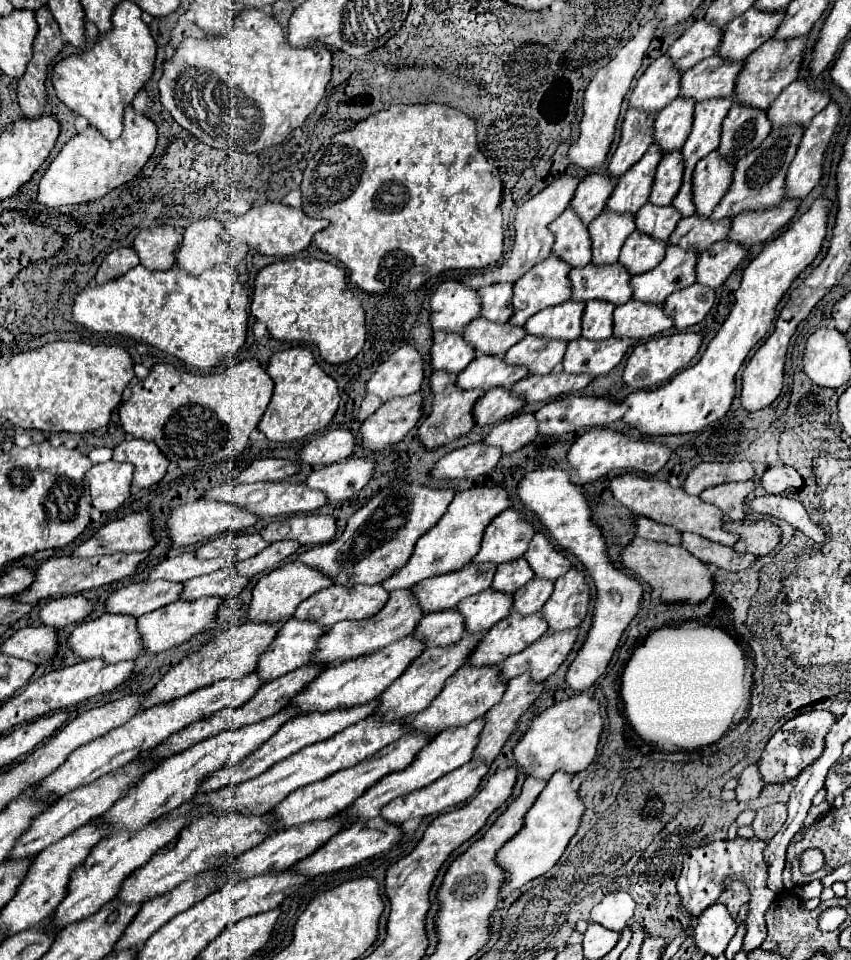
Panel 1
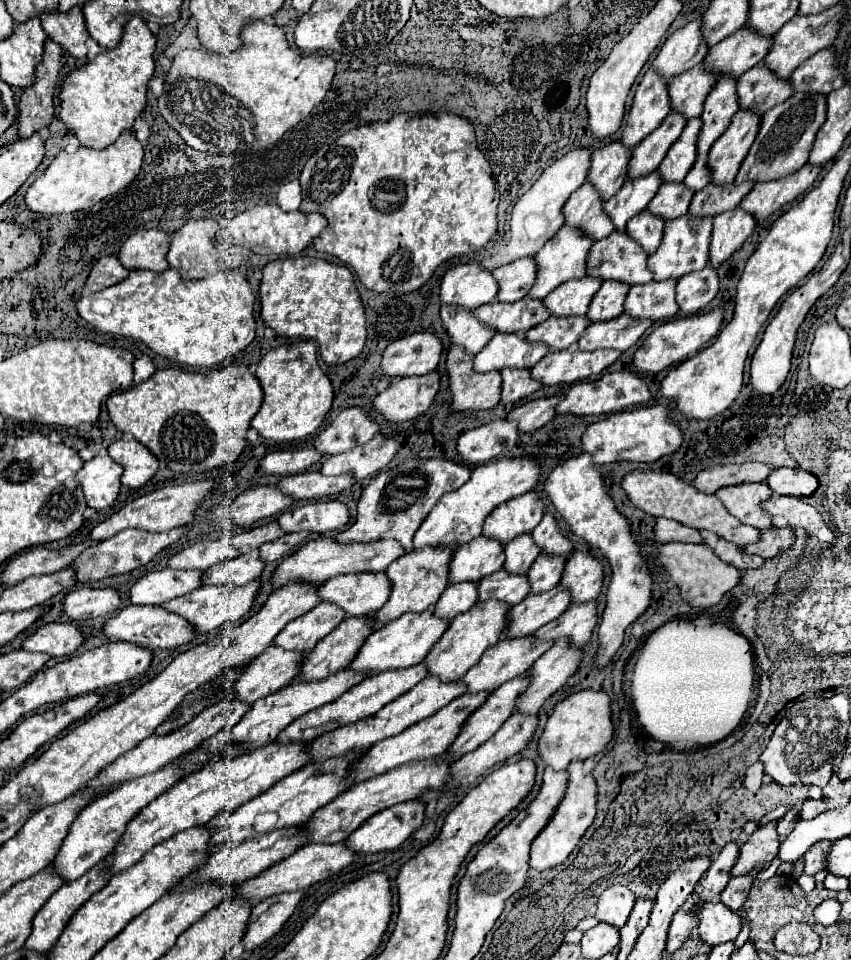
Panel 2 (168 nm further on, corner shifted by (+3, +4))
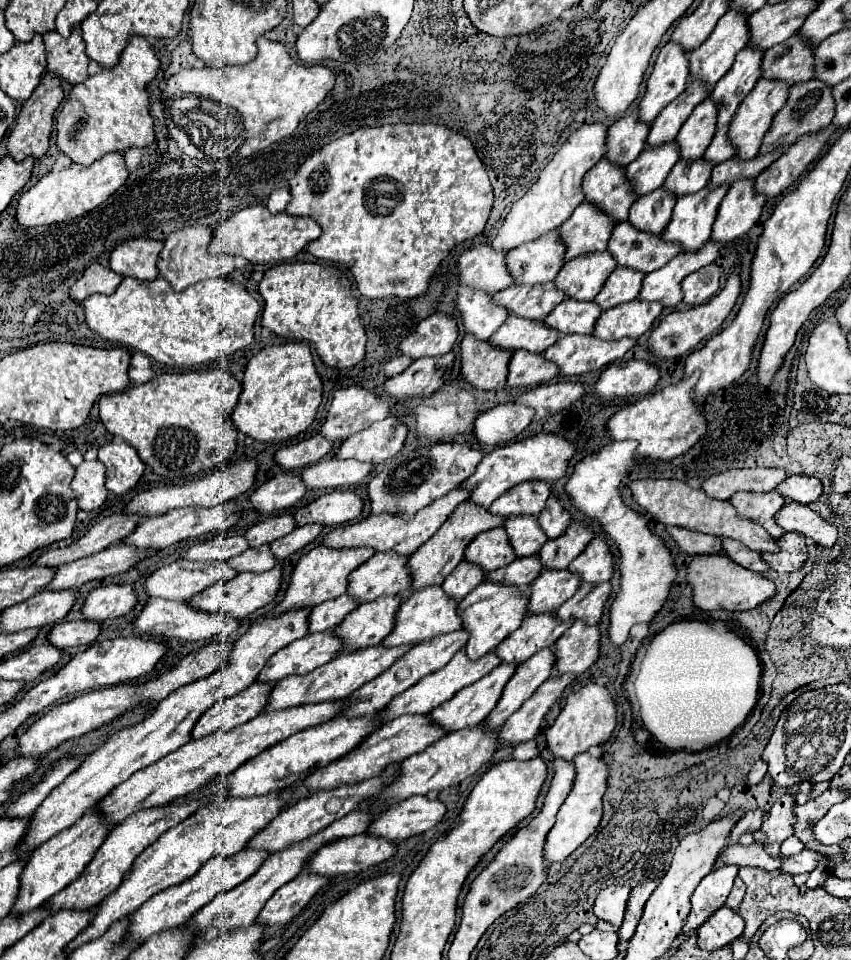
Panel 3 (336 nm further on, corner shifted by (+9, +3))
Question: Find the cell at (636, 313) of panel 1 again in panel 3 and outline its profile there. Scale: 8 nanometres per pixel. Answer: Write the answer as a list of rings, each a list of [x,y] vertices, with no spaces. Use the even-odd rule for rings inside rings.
[[[710,241],[694,255],[692,253],[676,255],[668,265],[664,265],[662,269],[656,269],[644,277],[638,299],[646,301],[646,303],[656,301],[656,303],[662,303],[666,309],[676,309],[682,303],[680,281],[688,273],[694,273],[700,267],[714,263],[714,259],[718,257],[718,251],[720,251],[720,245]]]

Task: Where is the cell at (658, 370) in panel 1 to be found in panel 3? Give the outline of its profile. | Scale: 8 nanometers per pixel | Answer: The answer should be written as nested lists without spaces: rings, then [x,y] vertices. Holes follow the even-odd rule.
[[[730,275],[724,289],[718,295],[714,295],[708,303],[692,307],[692,309],[684,309],[684,311],[672,311],[666,317],[662,317],[662,321],[650,333],[650,339],[648,339],[650,355],[656,359],[674,359],[674,357],[680,357],[680,355],[688,353],[690,349],[694,349],[702,339],[718,333],[724,319],[730,315],[738,295],[740,295],[740,277]]]

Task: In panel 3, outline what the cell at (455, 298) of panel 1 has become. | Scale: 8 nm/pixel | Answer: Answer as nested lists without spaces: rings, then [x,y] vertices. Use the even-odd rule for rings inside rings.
[[[482,245],[482,247],[472,247],[468,249],[460,259],[458,259],[458,285],[466,285],[478,291],[484,291],[488,295],[494,295],[498,291],[502,291],[504,287],[512,285],[512,277],[504,265],[504,253],[494,251],[490,245]]]

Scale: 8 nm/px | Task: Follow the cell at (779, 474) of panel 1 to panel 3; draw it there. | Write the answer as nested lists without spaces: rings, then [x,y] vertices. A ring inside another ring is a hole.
[[[790,475],[776,487],[776,491],[786,499],[786,501],[796,501],[796,503],[812,503],[820,497],[822,485],[816,477],[806,477],[806,475]]]

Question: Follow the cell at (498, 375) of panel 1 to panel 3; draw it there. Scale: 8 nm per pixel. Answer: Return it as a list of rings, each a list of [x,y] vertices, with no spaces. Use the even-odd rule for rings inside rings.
[[[508,317],[504,325],[488,339],[492,347],[500,347],[506,351],[530,351],[544,353],[550,345],[558,341],[558,333],[548,329],[542,321],[530,321],[522,317]]]

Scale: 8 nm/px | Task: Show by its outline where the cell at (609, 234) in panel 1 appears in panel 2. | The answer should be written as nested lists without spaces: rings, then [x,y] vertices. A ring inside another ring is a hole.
[[[654,170],[650,174],[644,174],[642,178],[628,180],[618,190],[618,194],[614,194],[614,198],[606,200],[604,210],[612,218],[616,230],[622,230],[626,226],[626,222],[634,214],[640,214],[648,206],[650,198],[654,198],[654,194],[658,192],[660,184],[662,184],[660,172]]]

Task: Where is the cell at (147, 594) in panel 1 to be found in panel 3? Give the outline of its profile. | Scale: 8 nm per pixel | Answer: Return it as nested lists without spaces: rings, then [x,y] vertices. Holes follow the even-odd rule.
[[[174,561],[170,565],[164,565],[160,569],[156,569],[144,583],[146,595],[148,597],[160,597],[160,599],[172,599],[172,601],[186,601],[188,597],[204,591],[208,585],[218,583],[218,581],[228,581],[232,577],[236,577],[238,571],[234,571],[226,561]]]

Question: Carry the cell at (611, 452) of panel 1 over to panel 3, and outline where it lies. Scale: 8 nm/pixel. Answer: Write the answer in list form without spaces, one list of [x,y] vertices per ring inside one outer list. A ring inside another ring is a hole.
[[[696,375],[682,379],[676,385],[668,385],[658,393],[646,395],[642,399],[636,399],[634,403],[622,407],[606,423],[608,437],[614,441],[620,441],[620,439],[638,441],[638,453],[640,453],[640,457],[646,457],[646,459],[670,461],[670,459],[686,453],[706,431],[704,415],[700,413],[698,405],[692,401],[694,385],[696,385]]]

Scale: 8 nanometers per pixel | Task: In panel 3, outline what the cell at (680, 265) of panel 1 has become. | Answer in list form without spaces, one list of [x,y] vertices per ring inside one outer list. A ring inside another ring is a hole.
[[[718,187],[716,191],[702,189],[694,195],[680,197],[670,223],[662,233],[662,241],[678,243],[682,253],[700,251],[700,247],[704,247],[704,243],[710,239],[710,229],[726,191],[726,187]]]

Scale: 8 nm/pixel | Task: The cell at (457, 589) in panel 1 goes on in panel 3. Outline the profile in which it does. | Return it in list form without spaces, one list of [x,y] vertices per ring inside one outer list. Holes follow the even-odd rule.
[[[504,527],[480,533],[464,551],[464,561],[478,565],[484,573],[510,565],[516,559]]]

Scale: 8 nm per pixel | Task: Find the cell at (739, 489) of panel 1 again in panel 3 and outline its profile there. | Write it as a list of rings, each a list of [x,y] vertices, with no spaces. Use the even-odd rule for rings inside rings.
[[[738,491],[736,495],[732,495],[730,503],[736,507],[736,513],[740,517],[748,517],[754,523],[760,523],[774,539],[784,535],[784,531],[774,521],[774,513],[784,505],[784,497],[778,495],[776,491],[768,493]]]

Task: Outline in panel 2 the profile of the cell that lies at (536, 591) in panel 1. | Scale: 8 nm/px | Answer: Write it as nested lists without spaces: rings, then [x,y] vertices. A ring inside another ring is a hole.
[[[540,554],[528,570],[528,580],[530,580],[532,592],[546,592],[552,586],[556,586],[562,578],[562,570],[564,570],[568,556],[570,554],[560,554],[560,556]]]

